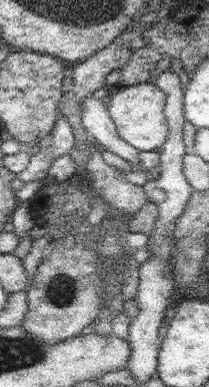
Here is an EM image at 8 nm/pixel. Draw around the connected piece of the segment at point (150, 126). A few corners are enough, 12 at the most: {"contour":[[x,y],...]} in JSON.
{"contour":[[148,83],[111,94],[119,137],[159,150],[169,130],[165,95]]}

